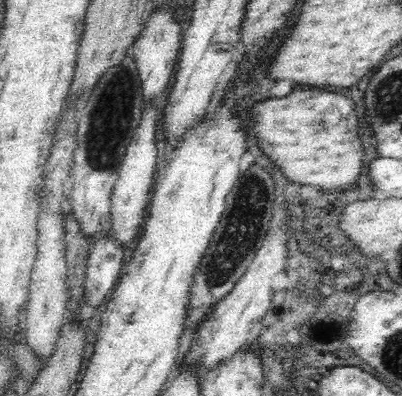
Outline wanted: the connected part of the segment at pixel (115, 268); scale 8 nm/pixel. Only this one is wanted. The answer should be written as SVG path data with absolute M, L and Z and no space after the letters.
M108 238L96 240L89 250L88 266L85 280L85 304L92 310L98 310L108 302L112 290L124 274L123 252L119 246Z

